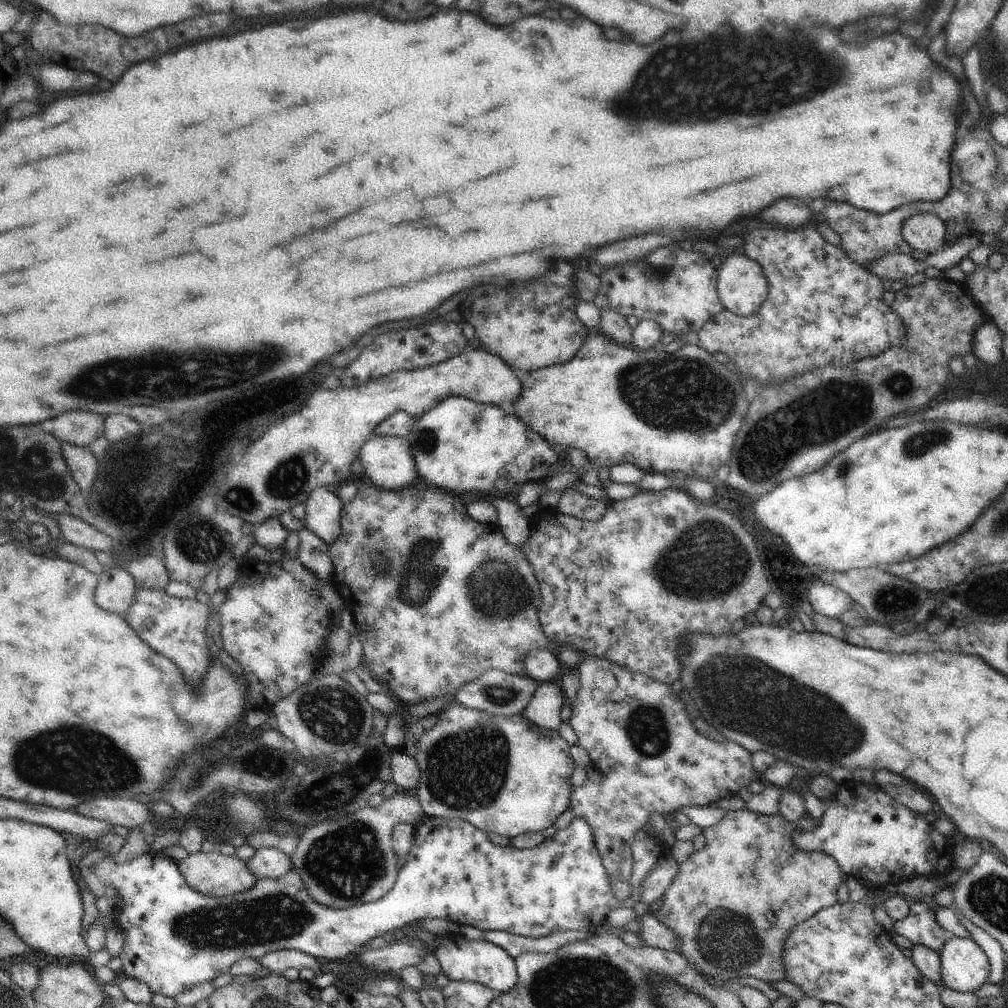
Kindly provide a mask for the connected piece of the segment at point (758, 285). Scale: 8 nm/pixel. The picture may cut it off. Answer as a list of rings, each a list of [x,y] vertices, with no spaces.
[[[730,256],[717,270],[716,291],[723,309],[738,317],[750,317],[764,304],[769,283],[758,262]]]

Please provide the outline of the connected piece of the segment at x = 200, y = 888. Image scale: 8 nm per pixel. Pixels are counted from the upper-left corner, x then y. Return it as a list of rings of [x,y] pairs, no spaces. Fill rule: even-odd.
[[[218,850],[207,854],[200,851],[189,855],[178,863],[178,866],[186,883],[198,893],[208,897],[232,897],[250,891],[260,880],[248,869],[247,862],[240,860],[236,855],[224,856]]]

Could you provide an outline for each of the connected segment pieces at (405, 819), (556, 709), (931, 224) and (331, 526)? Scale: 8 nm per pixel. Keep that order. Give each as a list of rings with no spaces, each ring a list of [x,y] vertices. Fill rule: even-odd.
[[[395,792],[385,797],[378,807],[367,805],[341,820],[306,828],[290,858],[304,887],[317,904],[346,909],[372,903],[392,890],[399,874],[392,845],[394,826],[399,823],[417,826],[427,818],[413,792]]]
[[[559,681],[542,683],[521,714],[538,727],[559,731],[561,707],[566,701]]]
[[[918,212],[907,219],[902,224],[901,234],[912,250],[929,255],[944,250],[950,242],[946,226],[933,213]]]
[[[317,487],[307,498],[304,519],[307,528],[330,547],[341,536],[344,503],[334,489]]]

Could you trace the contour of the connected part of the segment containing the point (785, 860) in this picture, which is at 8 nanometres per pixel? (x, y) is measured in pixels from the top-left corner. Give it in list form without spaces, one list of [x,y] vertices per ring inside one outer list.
[[[738,810],[728,811],[723,820],[703,830],[706,837],[706,845],[702,850],[694,851],[694,854],[685,862],[679,864],[679,870],[675,875],[670,889],[661,897],[662,906],[658,908],[654,916],[658,923],[671,929],[679,939],[679,952],[691,966],[696,968],[700,974],[715,978],[726,986],[736,987],[740,978],[752,976],[756,980],[762,980],[770,985],[779,981],[787,981],[786,968],[783,964],[783,949],[787,937],[798,924],[805,922],[808,918],[815,916],[825,907],[833,906],[837,902],[837,890],[845,882],[842,870],[835,858],[821,851],[802,851],[795,846],[793,836],[796,831],[814,831],[818,827],[818,821],[812,817],[805,816],[795,822],[786,821],[779,813],[776,815],[764,815],[753,811]]]

